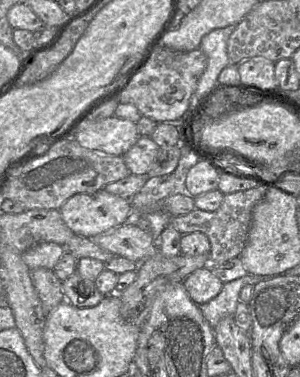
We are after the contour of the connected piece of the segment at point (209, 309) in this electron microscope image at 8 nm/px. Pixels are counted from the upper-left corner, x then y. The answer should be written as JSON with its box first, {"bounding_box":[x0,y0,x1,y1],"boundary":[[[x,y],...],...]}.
{"bounding_box":[200,274,271,329],"boundary":[[[247,274],[246,276],[224,283],[220,293],[202,305],[200,310],[209,325],[214,329],[218,322],[227,316],[234,316],[239,302],[241,289],[248,284],[255,285],[259,281],[271,276],[256,276]]]}

